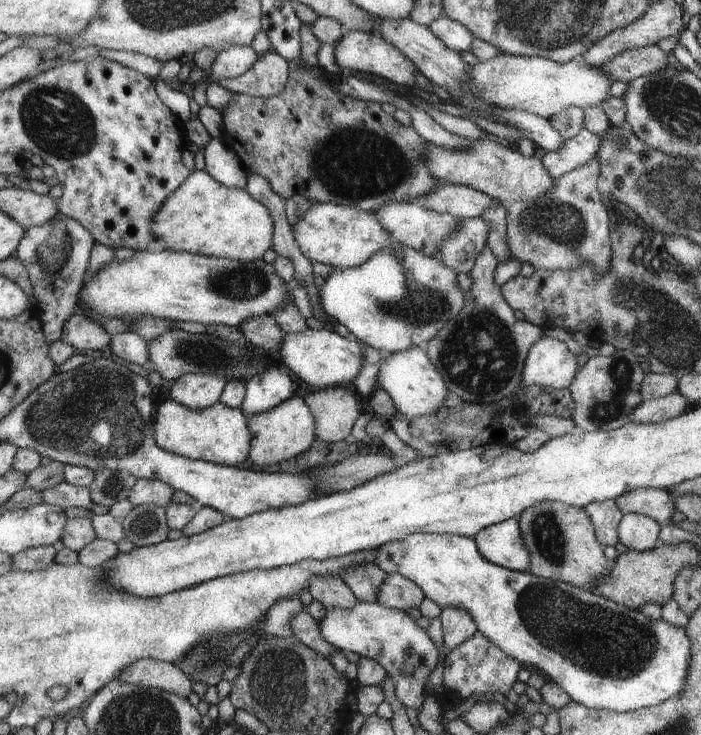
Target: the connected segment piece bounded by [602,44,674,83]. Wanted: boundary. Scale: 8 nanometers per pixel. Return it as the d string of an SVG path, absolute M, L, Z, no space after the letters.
M657 44L647 45L618 54L602 68L613 77L614 81L630 83L633 79L650 76L668 67L667 61L671 55L674 55L673 52L664 52Z

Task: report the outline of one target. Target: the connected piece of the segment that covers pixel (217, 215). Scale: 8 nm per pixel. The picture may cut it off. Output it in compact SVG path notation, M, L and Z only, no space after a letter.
M197 169L166 200L153 222L153 232L164 242L166 249L242 261L262 259L273 246L274 230L270 210L262 202L255 200L245 189L225 186L218 183L206 170Z

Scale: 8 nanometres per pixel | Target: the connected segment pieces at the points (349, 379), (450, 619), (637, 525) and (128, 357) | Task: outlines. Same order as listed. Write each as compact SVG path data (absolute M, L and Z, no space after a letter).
M307 329L300 333L286 333L281 352L281 362L284 362L300 379L312 385L315 389L326 389L334 386L351 386L361 375L365 366L363 356L367 345L358 338L344 338L334 331L322 329Z
M445 607L440 618L442 619L446 651L455 649L478 631L472 616L463 609Z
M637 513L624 514L620 523L620 541L628 549L634 551L650 551L656 546L660 522Z
M132 331L112 336L112 344L108 351L127 362L140 366L148 365L152 368L149 358L149 342Z

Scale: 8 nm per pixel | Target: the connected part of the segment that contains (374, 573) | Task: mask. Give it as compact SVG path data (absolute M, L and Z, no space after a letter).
M367 563L349 569L340 576L362 603L377 603L380 588L389 576L376 563Z

